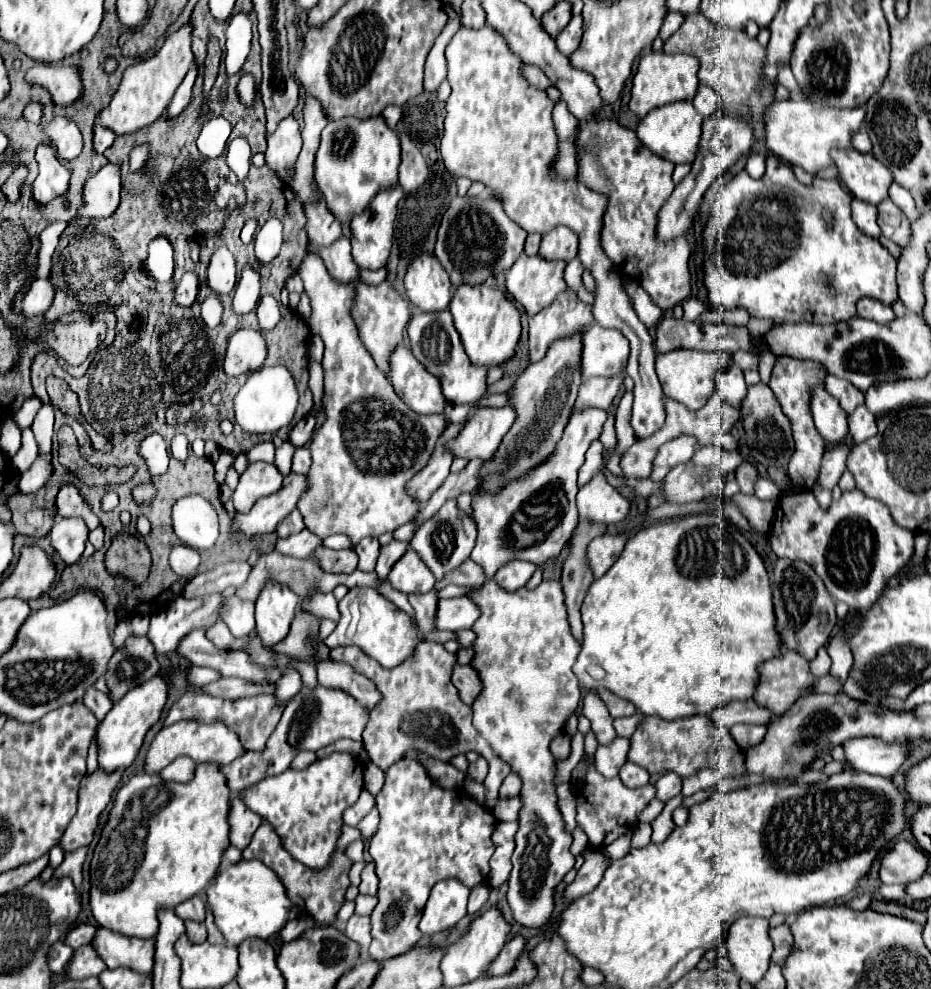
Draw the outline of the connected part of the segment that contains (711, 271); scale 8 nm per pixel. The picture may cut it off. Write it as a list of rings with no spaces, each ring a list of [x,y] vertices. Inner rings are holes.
[[[743,169],[726,185],[722,176],[716,178],[708,190],[715,200],[703,228],[703,284],[709,292],[709,304],[713,308],[743,308],[751,318],[771,320],[773,326],[789,322],[837,324],[855,316],[855,304],[863,296],[873,296],[883,304],[893,304],[897,300],[897,262],[879,240],[873,240],[853,224],[849,208],[851,196],[839,180],[815,178],[811,188],[801,186],[801,192],[795,194],[777,183],[767,183],[762,178],[753,179]],[[823,208],[835,212],[835,222],[831,228],[819,218]],[[819,274],[831,276],[831,282],[837,288],[835,296],[819,288]]]

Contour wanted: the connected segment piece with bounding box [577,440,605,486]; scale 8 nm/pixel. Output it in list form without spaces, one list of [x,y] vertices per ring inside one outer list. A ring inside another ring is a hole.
[[[595,440],[585,455],[585,464],[579,468],[579,486],[587,484],[595,474],[603,472],[605,466],[603,466],[603,444],[600,440]]]

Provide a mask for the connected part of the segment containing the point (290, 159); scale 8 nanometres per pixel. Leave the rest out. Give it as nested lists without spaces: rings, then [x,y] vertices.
[[[287,116],[279,122],[277,130],[267,138],[265,160],[277,172],[285,174],[285,168],[291,166],[299,152],[301,152],[301,136],[299,136],[299,122],[295,116]]]

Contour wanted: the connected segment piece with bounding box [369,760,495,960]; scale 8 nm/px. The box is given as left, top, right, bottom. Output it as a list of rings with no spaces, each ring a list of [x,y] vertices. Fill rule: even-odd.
[[[399,760],[385,770],[385,784],[377,794],[377,810],[381,814],[381,822],[379,822],[379,830],[371,838],[369,854],[377,866],[379,902],[371,914],[373,942],[371,942],[369,954],[375,960],[387,960],[391,956],[409,952],[423,938],[419,930],[421,910],[425,908],[431,888],[439,880],[457,878],[469,888],[485,882],[489,874],[489,858],[493,856],[491,834],[495,830],[495,818],[485,806],[477,804],[467,792],[445,790],[437,784],[431,784],[431,778],[427,776],[425,768],[413,760]],[[393,906],[399,906],[401,918],[395,918],[395,912],[391,910]]]

